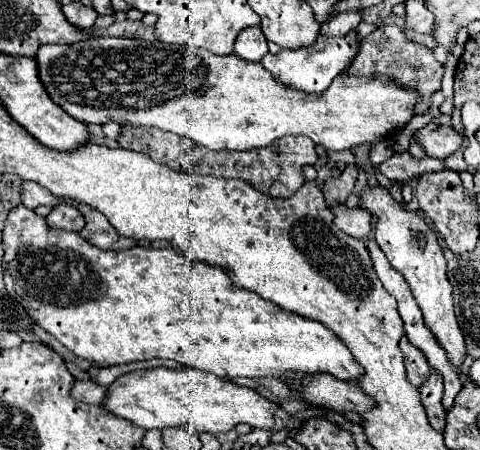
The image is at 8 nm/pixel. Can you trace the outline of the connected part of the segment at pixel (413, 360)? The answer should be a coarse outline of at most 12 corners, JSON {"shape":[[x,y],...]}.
{"shape":[[403,336],[399,348],[405,358],[407,380],[421,388],[431,368],[421,350]]}

